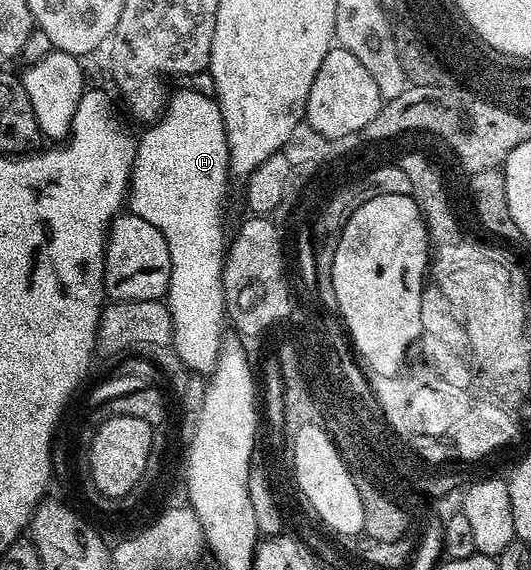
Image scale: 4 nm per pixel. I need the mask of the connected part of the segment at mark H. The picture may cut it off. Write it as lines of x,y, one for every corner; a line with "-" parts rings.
177,90
168,95
165,112
148,127
142,138
136,139
137,151
133,171
129,177
127,195
128,213
147,220
163,232
167,240
167,252
171,252
171,280
167,305
171,312
172,348
192,373
207,376
212,373
221,350
223,324
226,325
225,293
223,292
223,268
227,234
221,223
221,209
225,206
225,189
231,183
229,149
225,139
225,121
221,108
212,97
197,90

